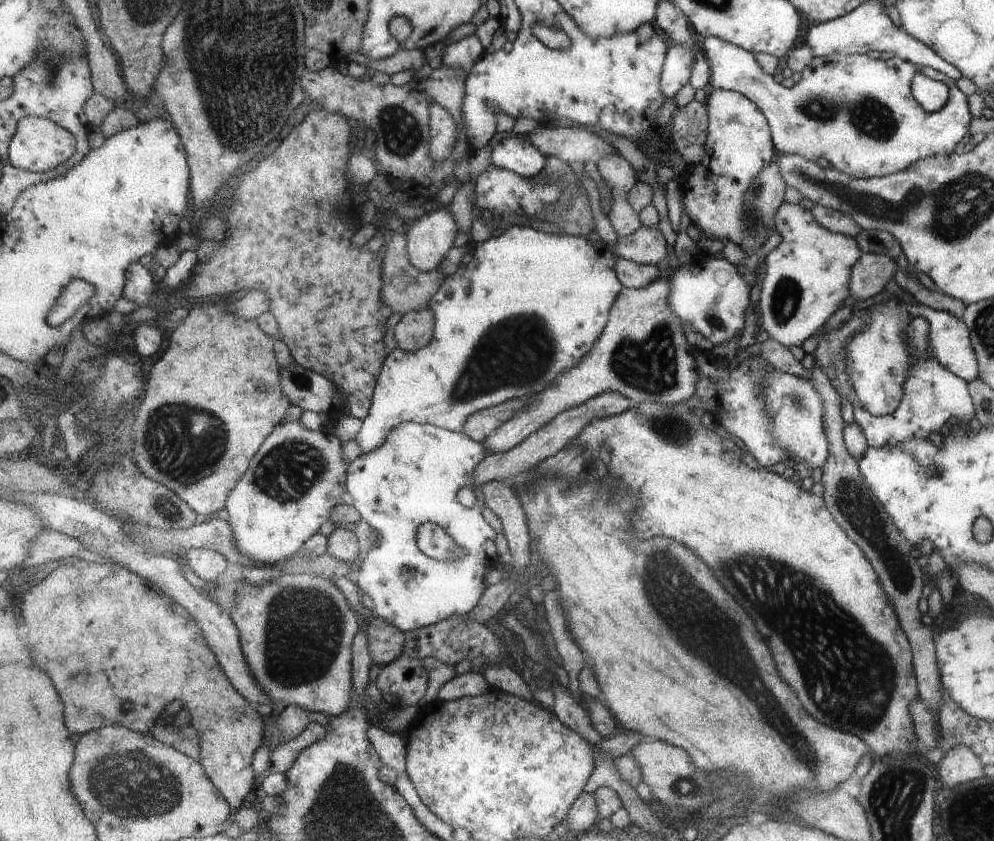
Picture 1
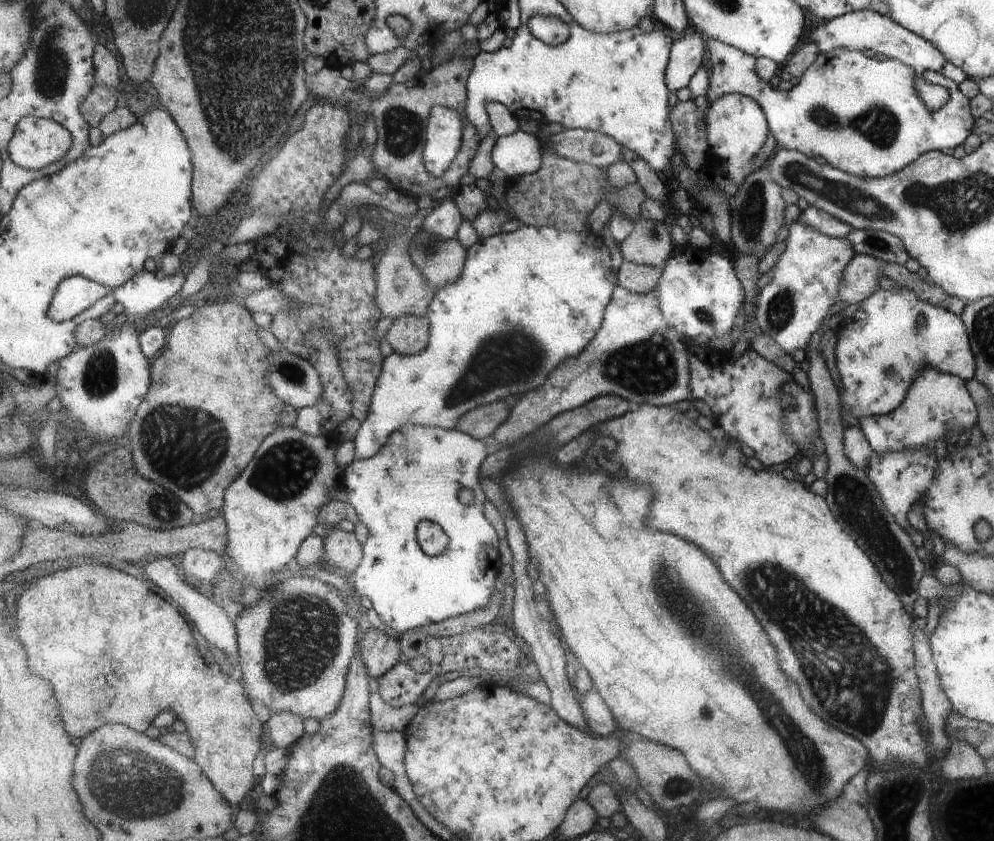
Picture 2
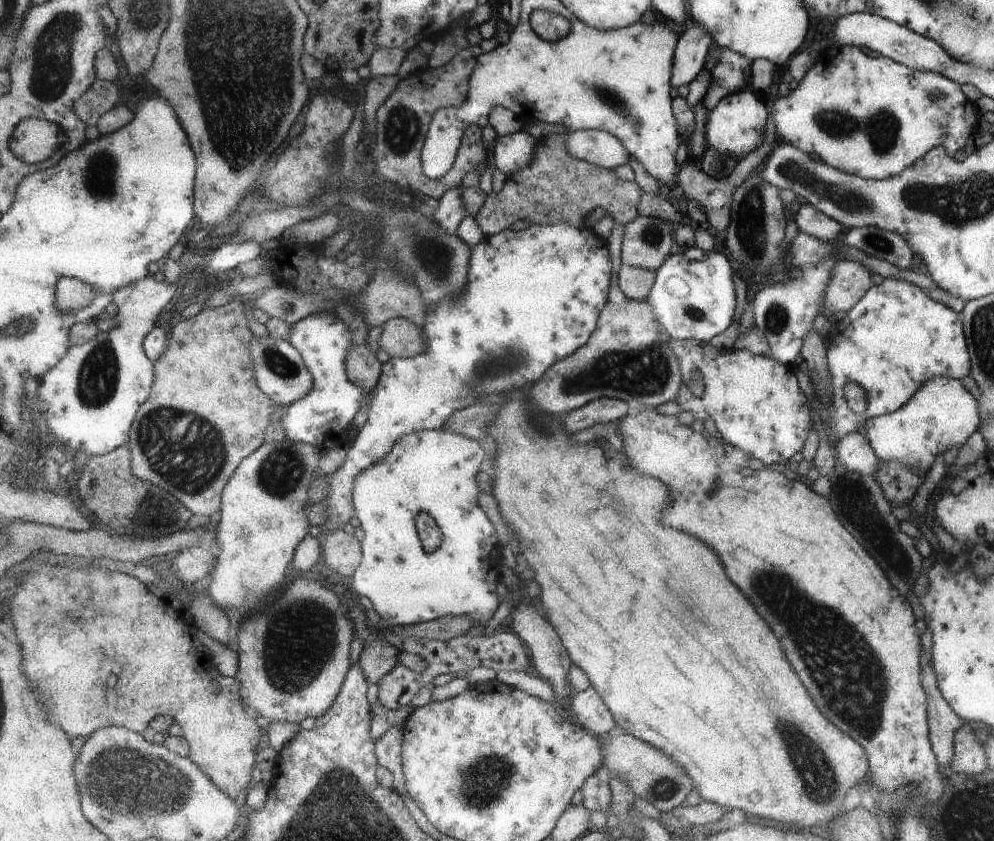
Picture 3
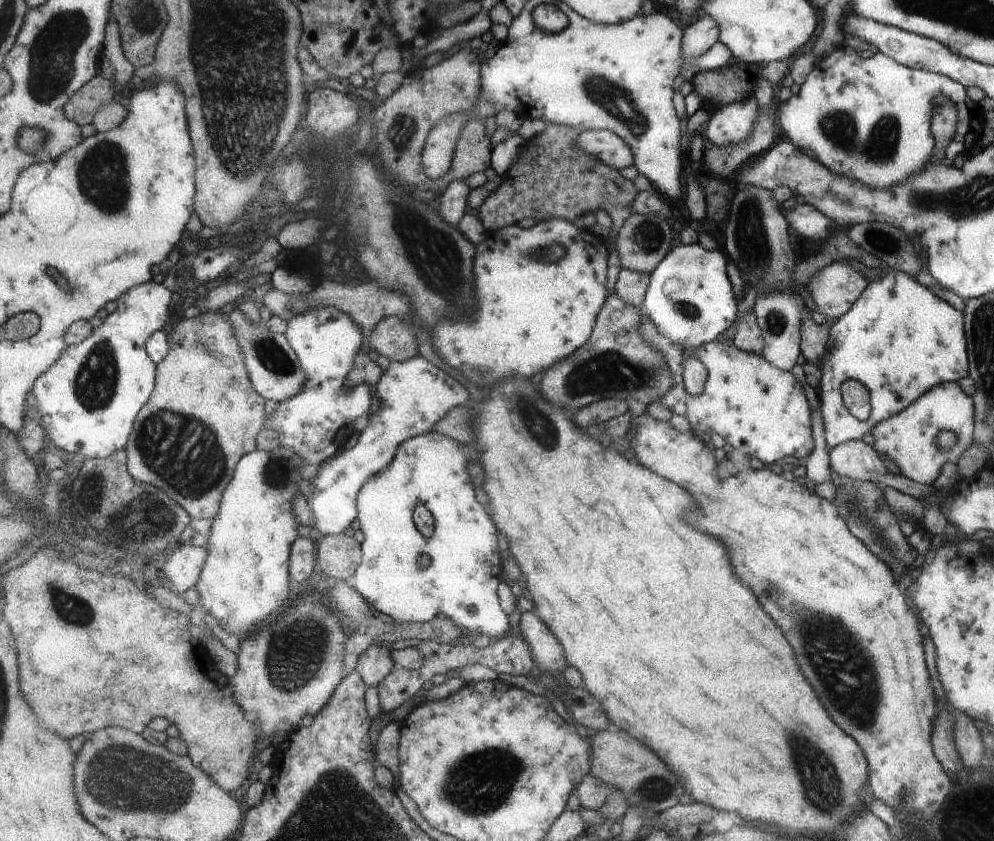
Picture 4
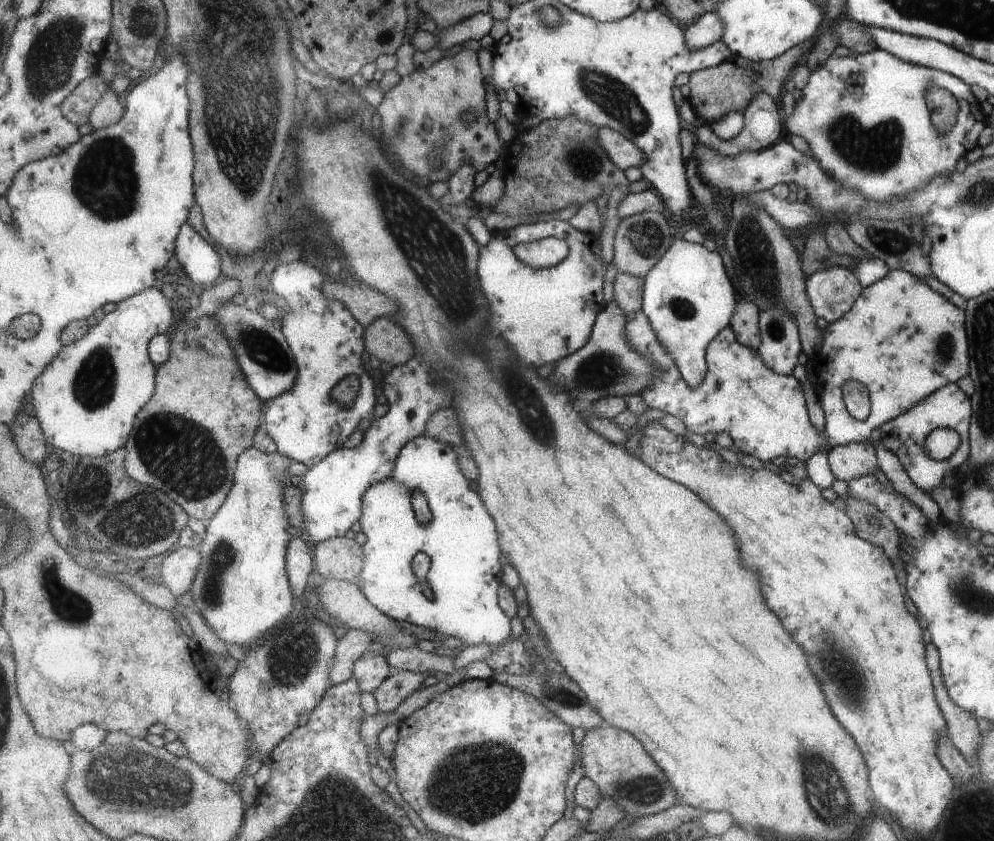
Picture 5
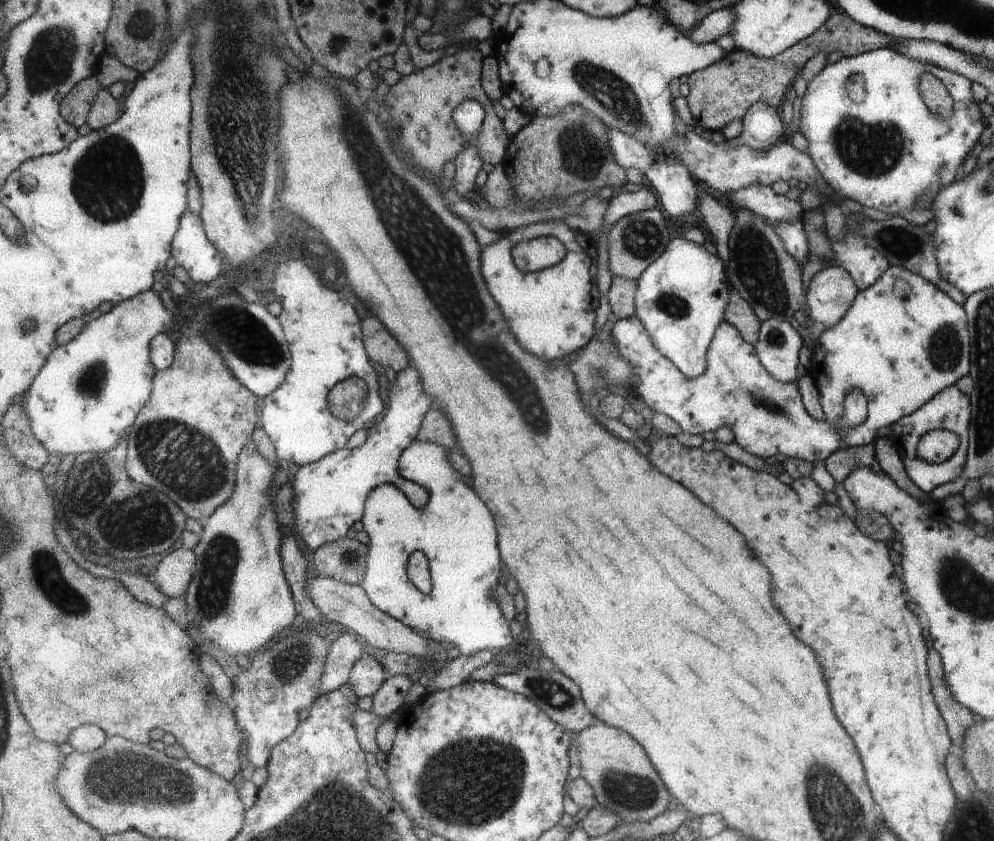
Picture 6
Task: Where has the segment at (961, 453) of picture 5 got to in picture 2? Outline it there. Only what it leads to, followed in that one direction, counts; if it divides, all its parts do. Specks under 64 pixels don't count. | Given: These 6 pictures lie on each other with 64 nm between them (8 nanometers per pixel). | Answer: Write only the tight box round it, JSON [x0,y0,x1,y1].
[857,368,977,454]

